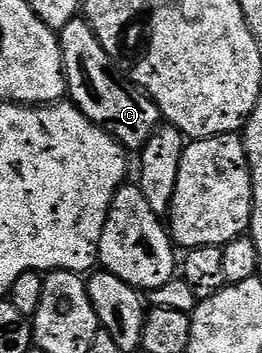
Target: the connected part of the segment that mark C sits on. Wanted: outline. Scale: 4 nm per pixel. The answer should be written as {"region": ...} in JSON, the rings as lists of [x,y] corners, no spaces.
{"region":[[[80,17],[69,21],[63,31],[58,32],[59,44],[63,50],[63,72],[67,75],[67,94],[70,102],[103,128],[125,149],[141,149],[161,126],[159,106],[130,78],[119,72],[120,64],[101,49],[101,41]]]}

